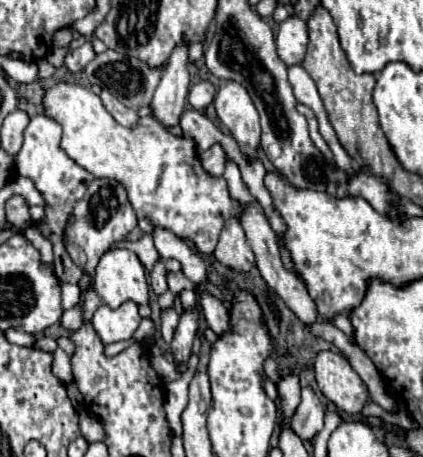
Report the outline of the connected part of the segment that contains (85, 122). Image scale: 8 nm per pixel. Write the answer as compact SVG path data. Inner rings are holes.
M57 83L51 87L45 93L43 105L45 115L61 123L61 147L73 161L95 177L121 183L139 219L149 219L155 227L163 227L179 239L193 241L199 253L211 255L223 223L243 215L243 205L229 195L227 181L203 169L193 137L177 137L165 131L153 117L143 117L135 127L123 127L107 113L97 93L75 83Z

